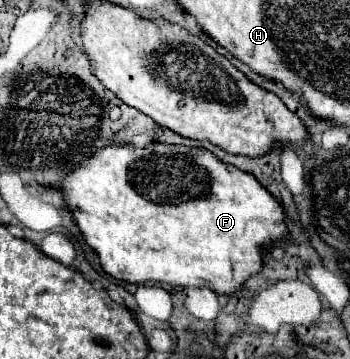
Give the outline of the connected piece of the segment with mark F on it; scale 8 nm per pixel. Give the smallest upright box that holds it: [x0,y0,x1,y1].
[61,144,289,296]

